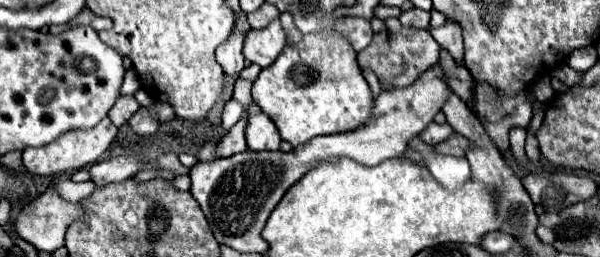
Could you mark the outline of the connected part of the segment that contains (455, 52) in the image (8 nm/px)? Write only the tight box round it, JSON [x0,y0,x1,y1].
[429,19,463,61]

